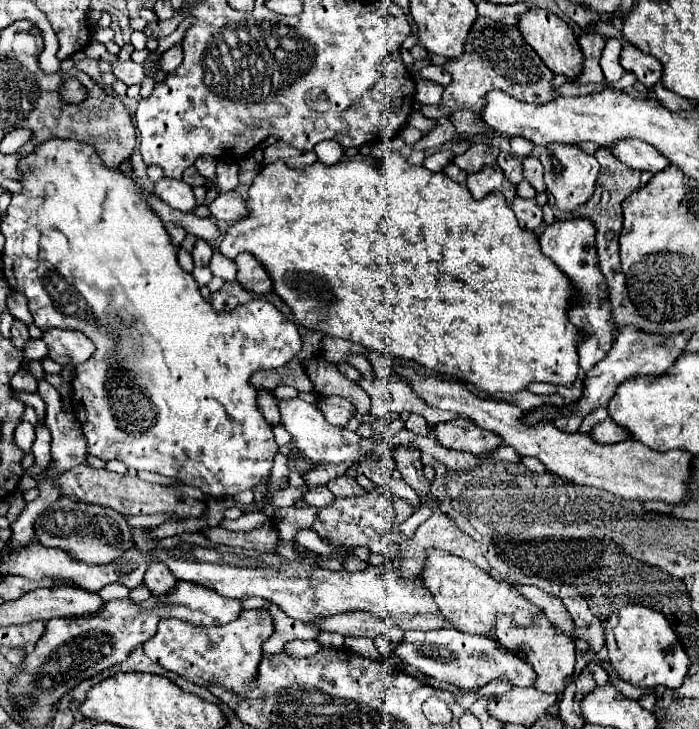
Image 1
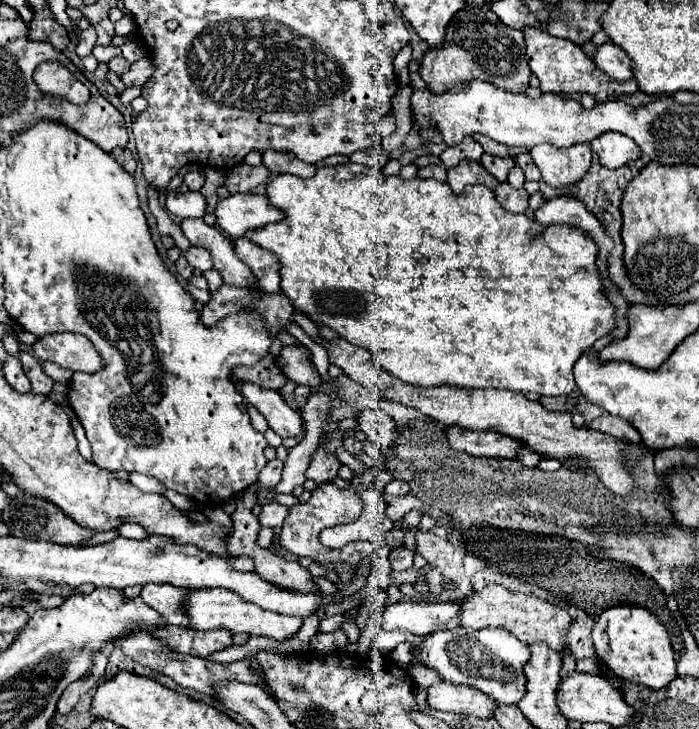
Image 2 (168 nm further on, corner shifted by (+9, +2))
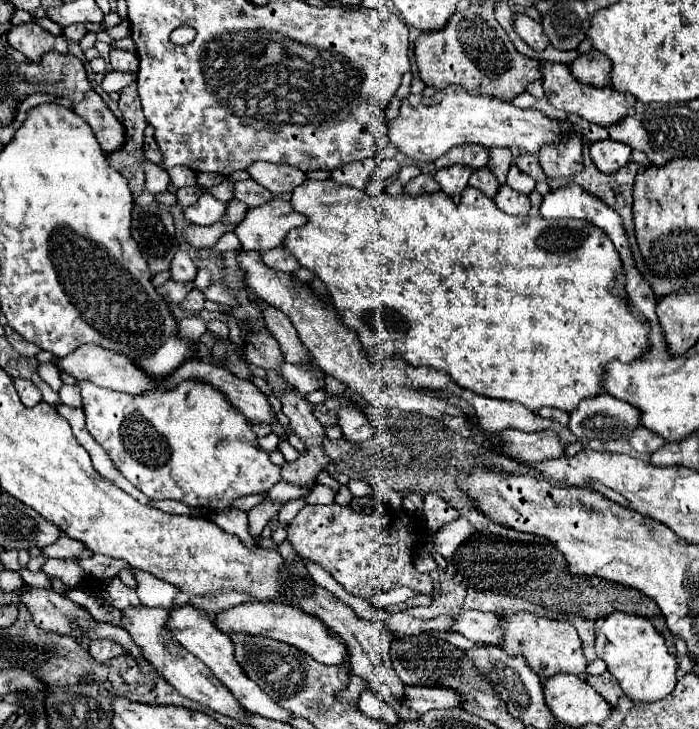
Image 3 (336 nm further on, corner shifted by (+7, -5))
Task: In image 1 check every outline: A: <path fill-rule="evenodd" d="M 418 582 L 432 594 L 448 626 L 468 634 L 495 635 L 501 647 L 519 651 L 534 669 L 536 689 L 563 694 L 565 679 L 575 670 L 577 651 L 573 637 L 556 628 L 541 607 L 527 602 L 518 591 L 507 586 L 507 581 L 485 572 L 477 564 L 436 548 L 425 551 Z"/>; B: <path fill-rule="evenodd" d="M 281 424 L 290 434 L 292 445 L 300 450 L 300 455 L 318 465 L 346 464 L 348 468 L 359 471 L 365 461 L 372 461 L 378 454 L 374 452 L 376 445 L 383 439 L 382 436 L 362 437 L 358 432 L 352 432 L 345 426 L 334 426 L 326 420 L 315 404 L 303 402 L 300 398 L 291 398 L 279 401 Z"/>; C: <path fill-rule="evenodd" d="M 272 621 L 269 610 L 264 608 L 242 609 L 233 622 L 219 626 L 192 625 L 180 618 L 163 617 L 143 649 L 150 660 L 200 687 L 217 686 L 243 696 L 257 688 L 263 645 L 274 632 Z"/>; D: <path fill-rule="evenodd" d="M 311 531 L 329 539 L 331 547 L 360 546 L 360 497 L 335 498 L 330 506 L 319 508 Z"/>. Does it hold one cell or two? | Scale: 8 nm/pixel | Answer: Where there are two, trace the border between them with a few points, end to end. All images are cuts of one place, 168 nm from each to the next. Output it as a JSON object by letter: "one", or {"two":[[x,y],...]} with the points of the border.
{"A":{"two":[[541,612],[537,612],[526,625],[517,623],[508,614],[499,613],[492,633]]},"B":"one","C":"one","D":"one"}

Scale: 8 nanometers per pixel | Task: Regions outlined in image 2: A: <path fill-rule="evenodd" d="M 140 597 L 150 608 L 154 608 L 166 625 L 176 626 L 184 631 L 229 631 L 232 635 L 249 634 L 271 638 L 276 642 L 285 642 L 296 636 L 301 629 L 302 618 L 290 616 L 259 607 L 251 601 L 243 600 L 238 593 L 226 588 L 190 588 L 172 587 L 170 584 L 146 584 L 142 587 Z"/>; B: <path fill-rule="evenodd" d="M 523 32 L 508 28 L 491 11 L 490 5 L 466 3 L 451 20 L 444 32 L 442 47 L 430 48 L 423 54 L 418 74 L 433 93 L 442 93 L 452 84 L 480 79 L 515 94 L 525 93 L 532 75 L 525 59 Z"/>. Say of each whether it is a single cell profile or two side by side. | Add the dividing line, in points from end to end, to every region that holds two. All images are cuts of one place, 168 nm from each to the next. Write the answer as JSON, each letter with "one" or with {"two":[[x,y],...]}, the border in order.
{"A":{"two":[[191,591],[185,600],[185,611],[188,614],[191,628]]},"B":"one"}

